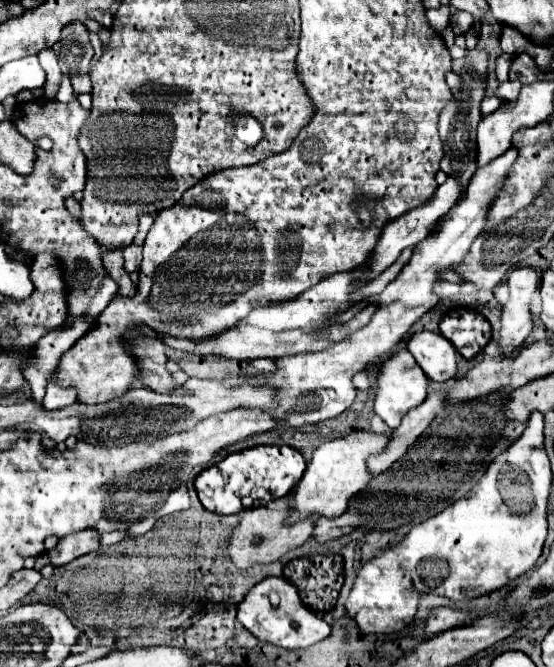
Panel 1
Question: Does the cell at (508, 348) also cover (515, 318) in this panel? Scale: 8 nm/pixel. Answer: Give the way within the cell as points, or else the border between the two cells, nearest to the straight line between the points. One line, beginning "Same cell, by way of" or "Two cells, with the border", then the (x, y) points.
Same cell, by way of (508, 333)

